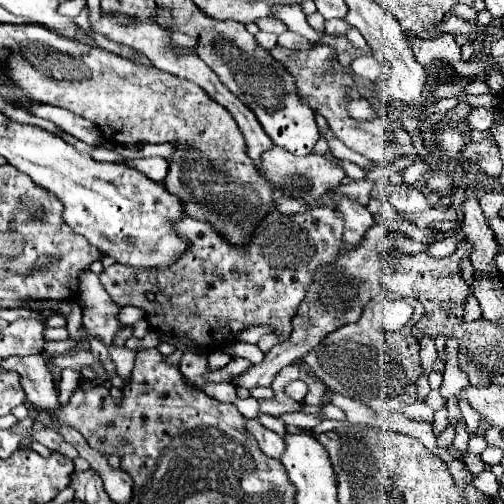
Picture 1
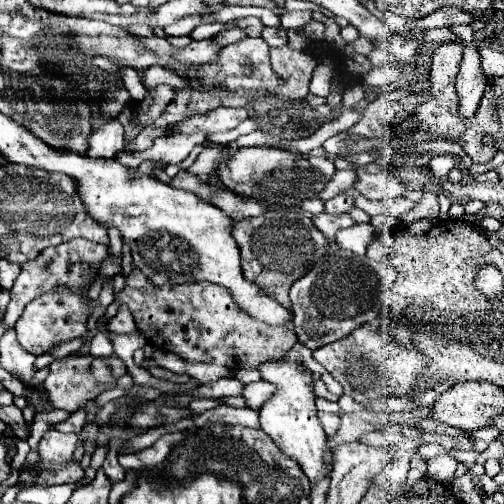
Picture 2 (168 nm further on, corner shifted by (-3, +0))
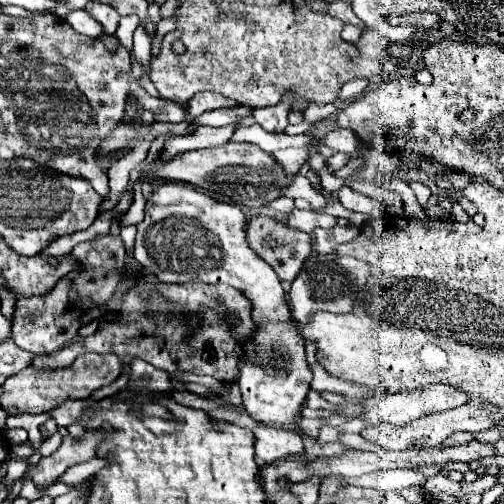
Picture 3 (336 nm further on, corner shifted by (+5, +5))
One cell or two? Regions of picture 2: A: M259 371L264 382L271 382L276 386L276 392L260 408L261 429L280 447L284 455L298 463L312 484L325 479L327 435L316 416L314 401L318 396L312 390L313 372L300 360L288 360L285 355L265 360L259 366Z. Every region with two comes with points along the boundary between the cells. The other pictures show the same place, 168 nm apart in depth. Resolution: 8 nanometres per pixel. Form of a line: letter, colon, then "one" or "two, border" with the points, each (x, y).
A: one

